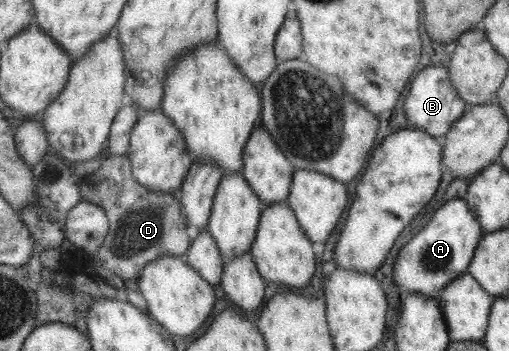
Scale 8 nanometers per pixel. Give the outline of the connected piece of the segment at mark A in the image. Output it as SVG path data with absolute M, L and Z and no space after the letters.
M461 195L460 198L444 202L425 226L396 254L392 264L392 282L398 288L400 302L408 294L436 299L451 280L467 272L468 263L483 233L475 214Z

